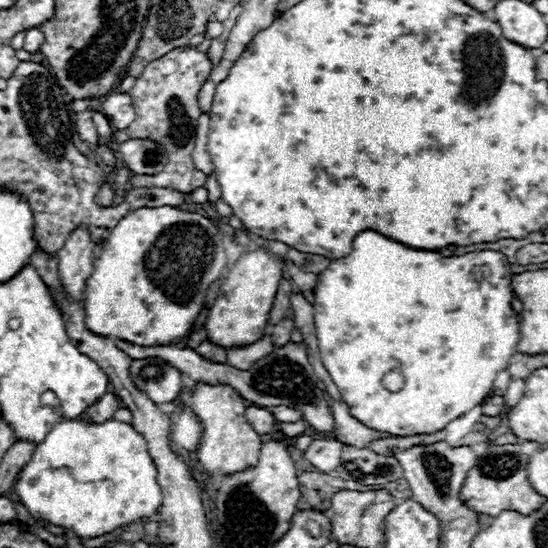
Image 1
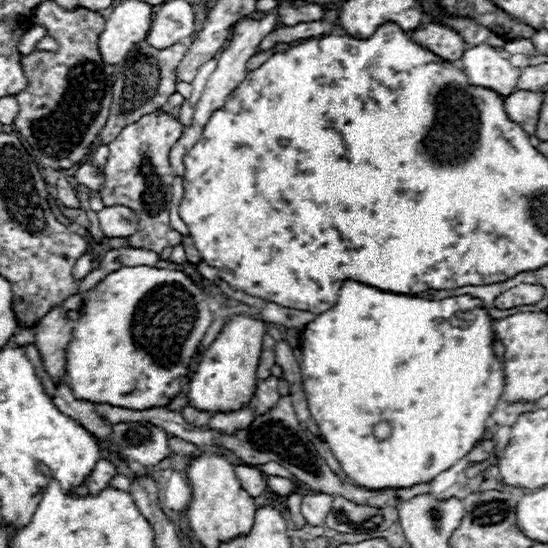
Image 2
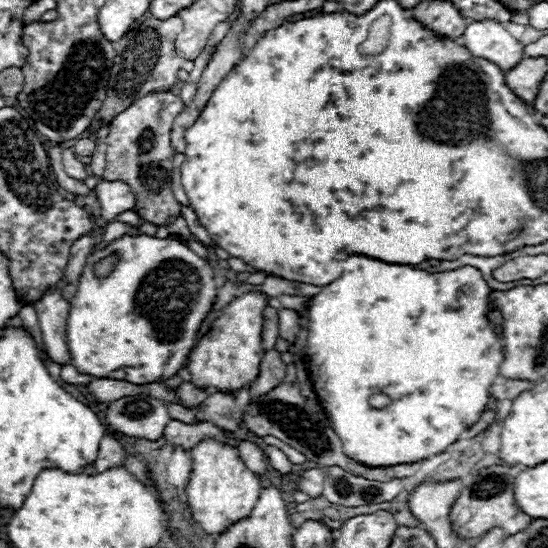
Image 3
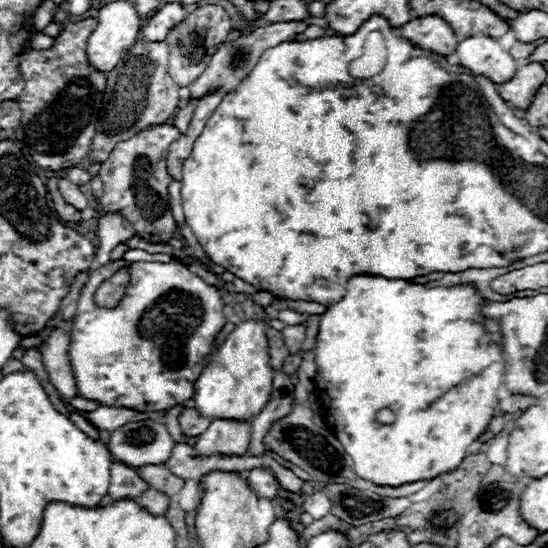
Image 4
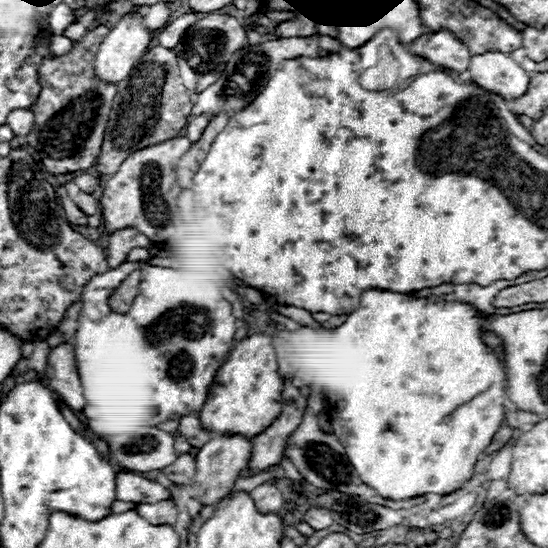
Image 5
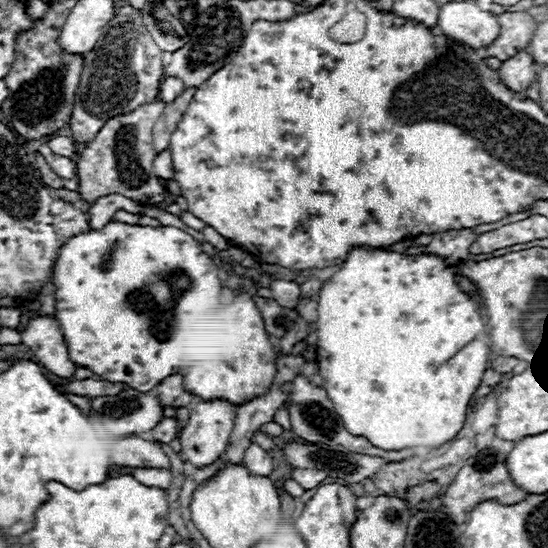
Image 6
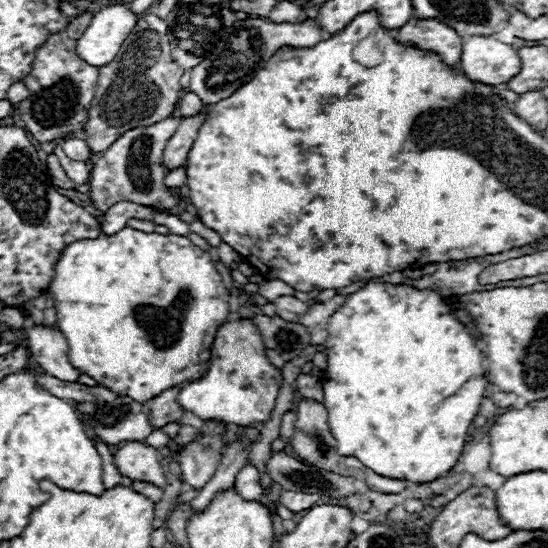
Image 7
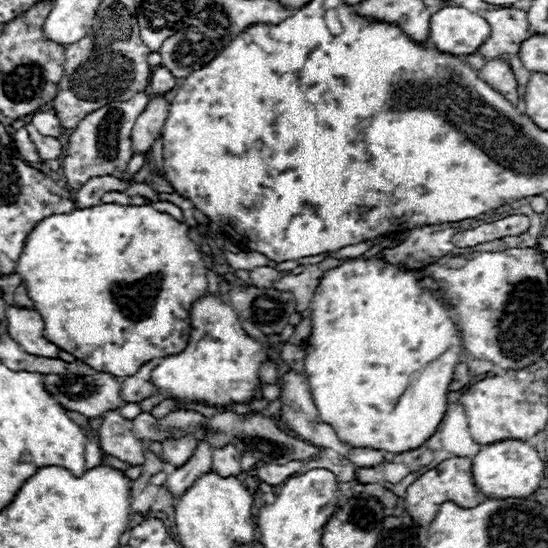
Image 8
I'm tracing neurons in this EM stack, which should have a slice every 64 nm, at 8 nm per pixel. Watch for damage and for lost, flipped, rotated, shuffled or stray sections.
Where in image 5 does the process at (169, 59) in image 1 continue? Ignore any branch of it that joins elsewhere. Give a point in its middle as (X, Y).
(144, 194)

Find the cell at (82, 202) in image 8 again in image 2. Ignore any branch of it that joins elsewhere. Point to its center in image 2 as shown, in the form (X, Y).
(118, 222)

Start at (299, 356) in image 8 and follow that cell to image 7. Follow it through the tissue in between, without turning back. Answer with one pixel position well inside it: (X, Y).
(311, 387)

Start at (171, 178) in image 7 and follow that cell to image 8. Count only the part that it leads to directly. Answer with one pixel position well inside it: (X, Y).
(138, 161)

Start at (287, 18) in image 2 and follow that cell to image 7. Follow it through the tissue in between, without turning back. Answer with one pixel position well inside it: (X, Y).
(285, 11)

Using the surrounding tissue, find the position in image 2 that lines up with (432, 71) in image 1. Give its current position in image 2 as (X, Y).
(404, 118)

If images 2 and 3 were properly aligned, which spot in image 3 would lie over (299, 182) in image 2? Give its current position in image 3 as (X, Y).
(301, 154)

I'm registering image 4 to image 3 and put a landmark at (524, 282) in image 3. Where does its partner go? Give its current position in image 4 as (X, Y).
(527, 292)

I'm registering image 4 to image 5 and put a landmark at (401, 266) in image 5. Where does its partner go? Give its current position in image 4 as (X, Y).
(391, 256)

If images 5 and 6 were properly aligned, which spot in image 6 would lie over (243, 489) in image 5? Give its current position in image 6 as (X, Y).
(234, 445)

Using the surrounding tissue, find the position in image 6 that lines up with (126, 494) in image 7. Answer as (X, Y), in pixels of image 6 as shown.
(134, 486)

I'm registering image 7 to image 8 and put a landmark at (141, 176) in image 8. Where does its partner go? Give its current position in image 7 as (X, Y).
(169, 203)

